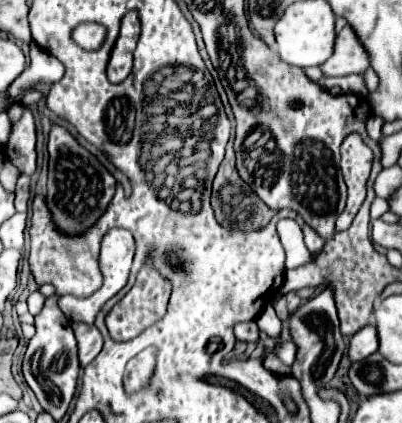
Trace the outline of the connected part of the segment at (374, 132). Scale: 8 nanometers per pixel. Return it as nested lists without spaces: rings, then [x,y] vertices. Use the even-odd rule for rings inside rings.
[[[373,115],[373,117],[369,117],[369,121],[367,121],[367,133],[369,133],[369,137],[371,139],[379,139],[379,137],[383,137],[383,133],[381,133],[381,127],[383,127],[383,119],[381,117],[377,117],[377,115]]]

